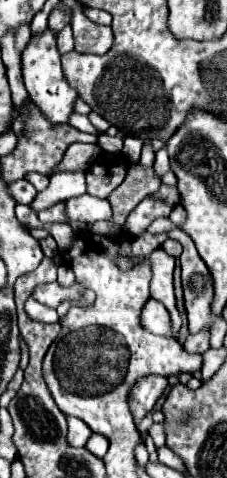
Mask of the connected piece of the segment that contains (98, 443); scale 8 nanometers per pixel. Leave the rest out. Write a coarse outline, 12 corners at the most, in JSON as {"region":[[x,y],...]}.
{"region":[[92,434],[84,446],[94,456],[104,458],[108,440],[102,434]]}

